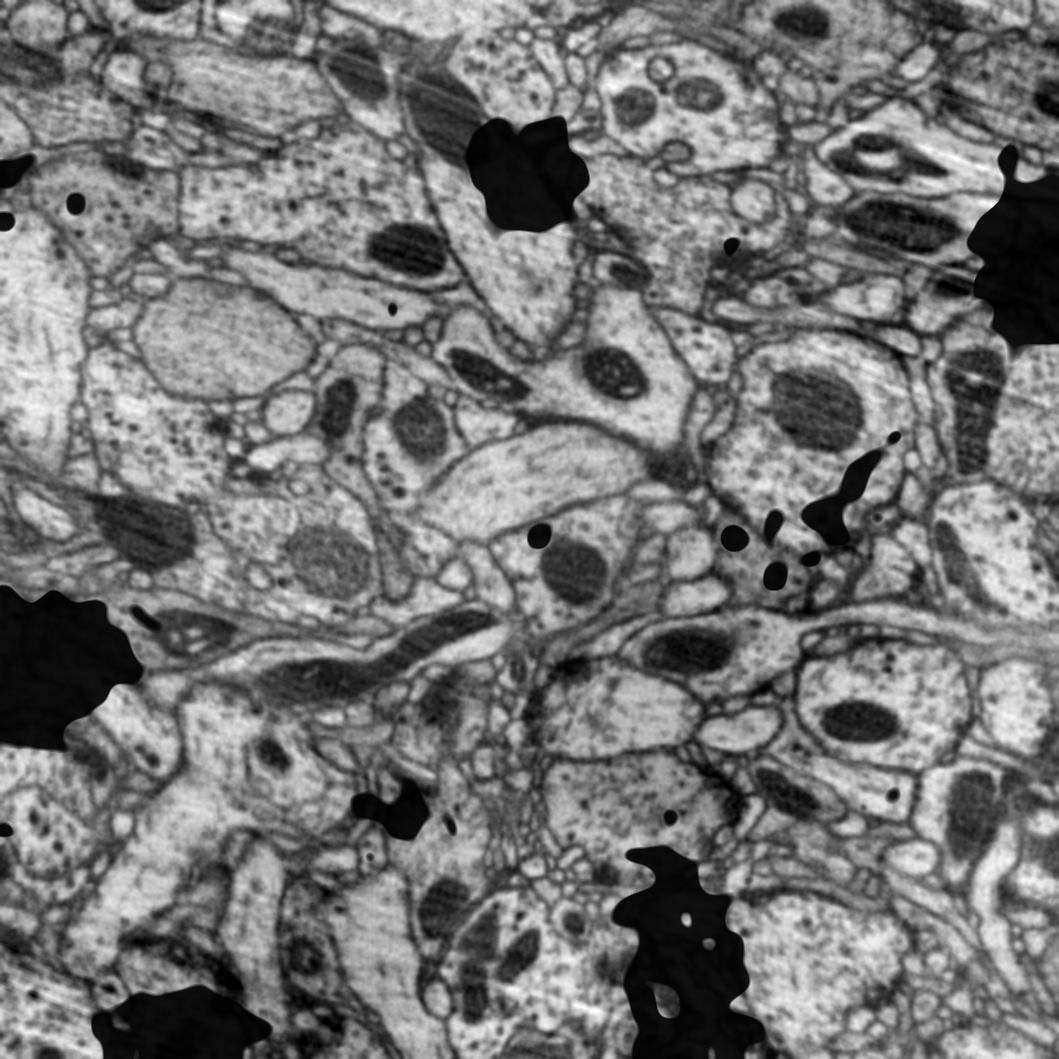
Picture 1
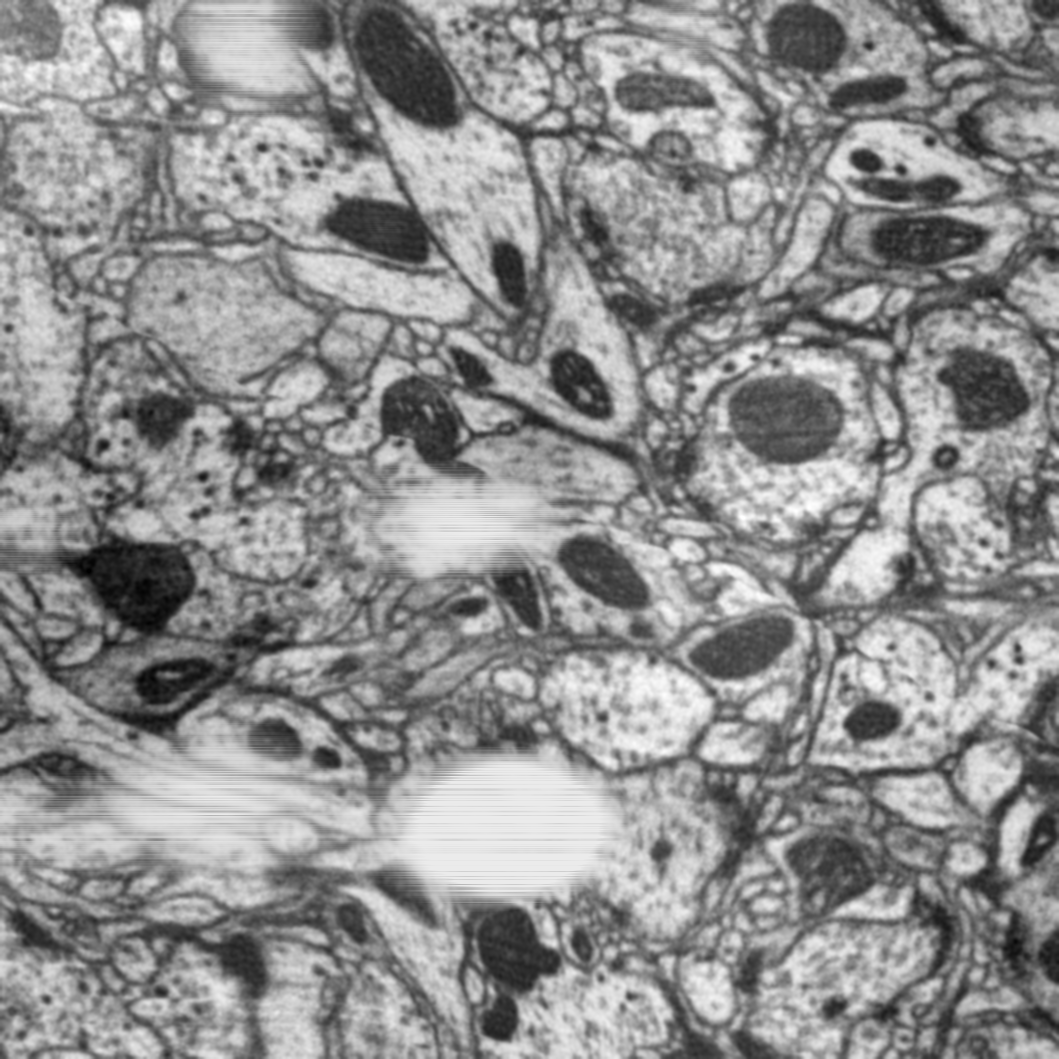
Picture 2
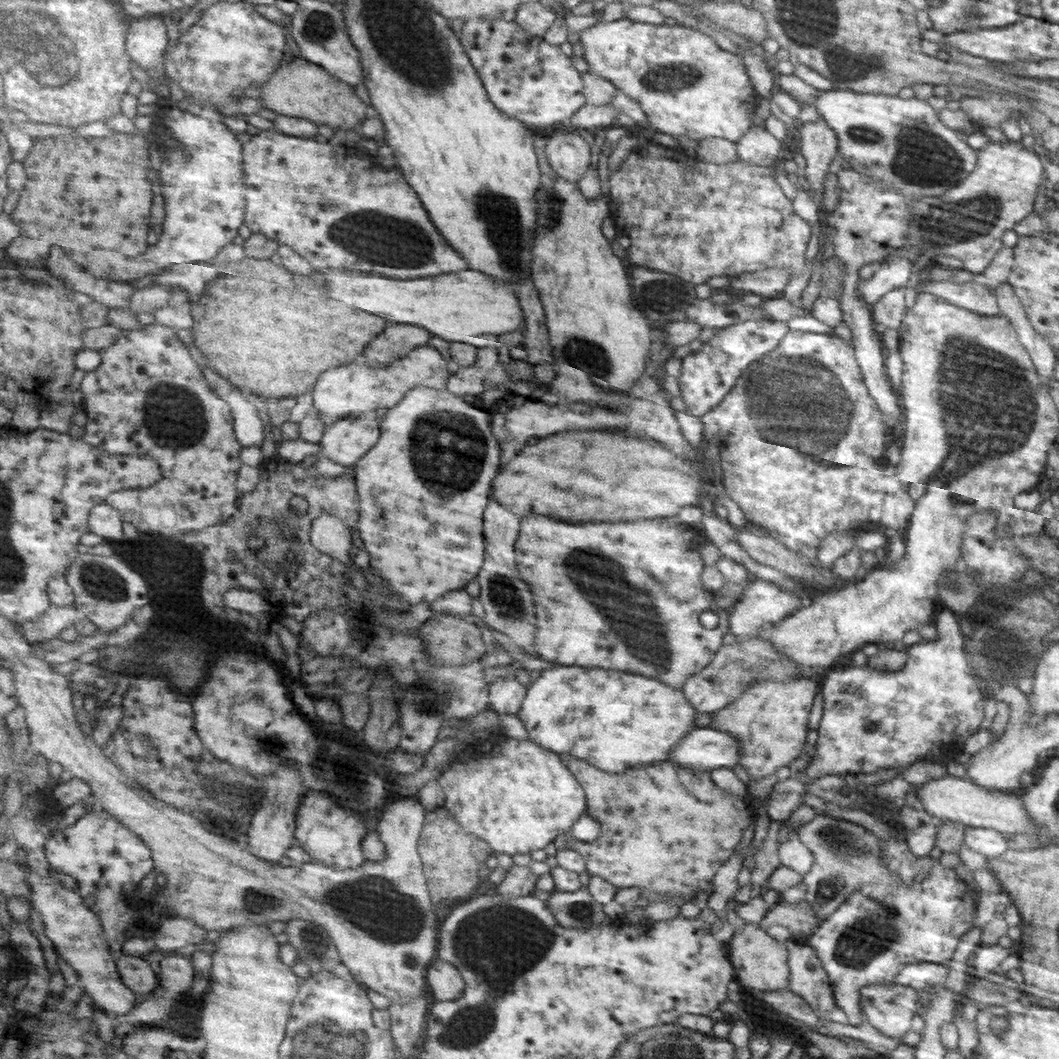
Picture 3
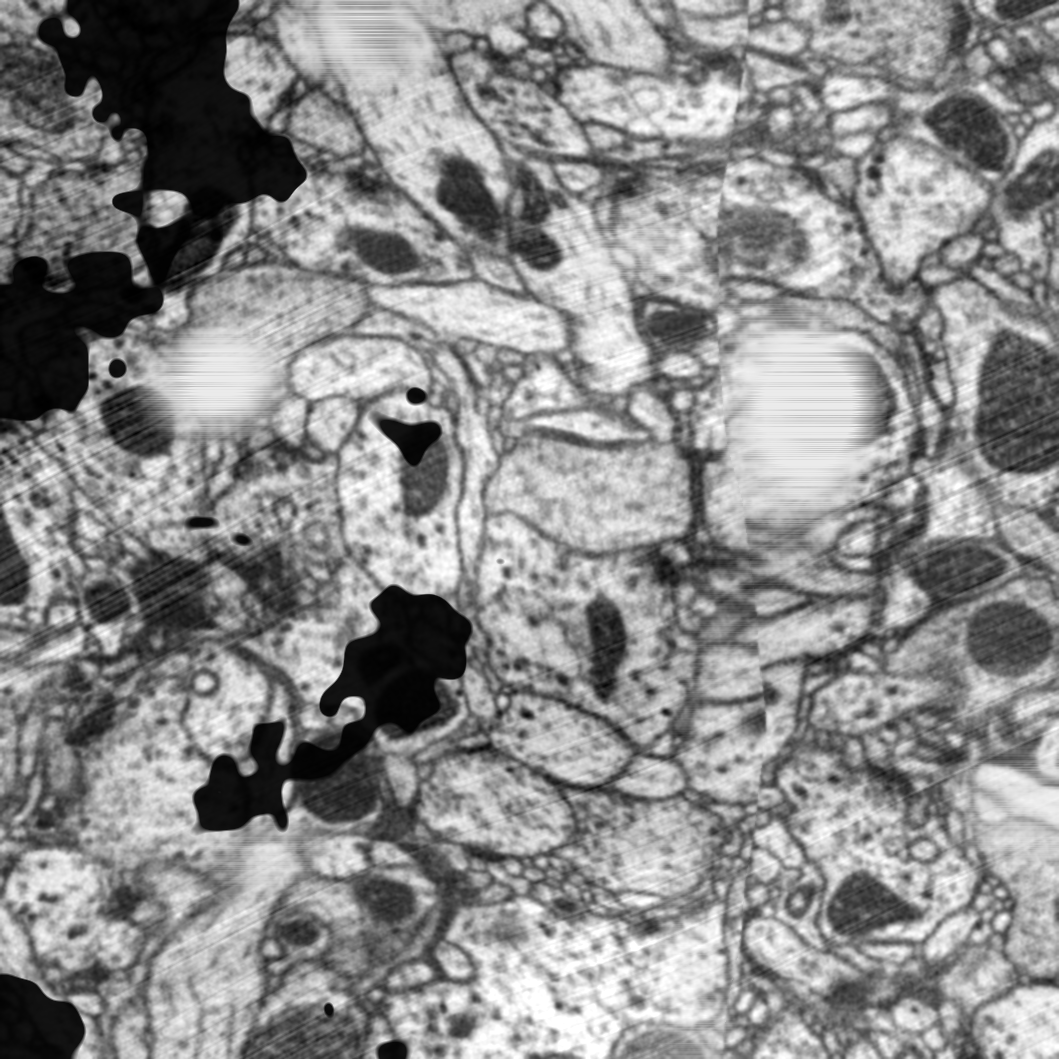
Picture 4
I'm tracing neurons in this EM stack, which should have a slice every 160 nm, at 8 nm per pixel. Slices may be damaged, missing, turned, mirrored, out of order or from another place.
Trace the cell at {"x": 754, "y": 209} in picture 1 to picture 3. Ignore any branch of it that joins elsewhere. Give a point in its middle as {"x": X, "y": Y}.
{"x": 759, "y": 148}

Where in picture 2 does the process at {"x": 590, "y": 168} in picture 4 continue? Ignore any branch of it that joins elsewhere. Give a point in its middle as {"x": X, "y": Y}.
{"x": 549, "y": 158}

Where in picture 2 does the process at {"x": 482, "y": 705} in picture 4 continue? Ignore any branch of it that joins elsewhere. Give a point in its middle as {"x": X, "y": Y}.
{"x": 516, "y": 681}

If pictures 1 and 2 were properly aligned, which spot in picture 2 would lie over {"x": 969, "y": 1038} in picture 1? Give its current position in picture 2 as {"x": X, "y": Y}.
{"x": 980, "y": 1047}

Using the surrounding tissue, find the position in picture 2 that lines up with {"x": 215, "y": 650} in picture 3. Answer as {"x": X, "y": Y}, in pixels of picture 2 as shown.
{"x": 197, "y": 659}

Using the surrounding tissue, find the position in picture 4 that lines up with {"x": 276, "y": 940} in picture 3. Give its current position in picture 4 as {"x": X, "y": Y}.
{"x": 244, "y": 944}

